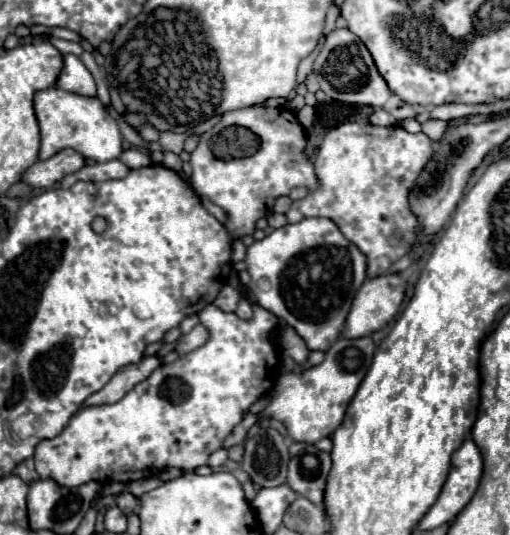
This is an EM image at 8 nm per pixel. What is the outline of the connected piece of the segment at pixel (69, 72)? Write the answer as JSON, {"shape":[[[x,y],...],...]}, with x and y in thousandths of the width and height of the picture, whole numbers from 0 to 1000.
{"shape":[[[127,101],[127,123],[112,150],[112,161],[155,179],[190,179],[190,164],[178,135],[147,101]]]}

